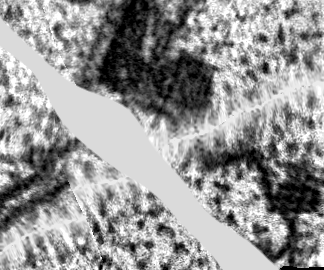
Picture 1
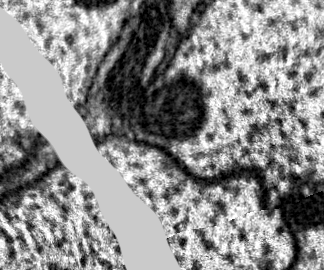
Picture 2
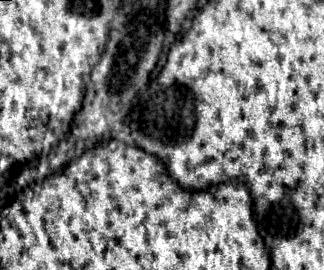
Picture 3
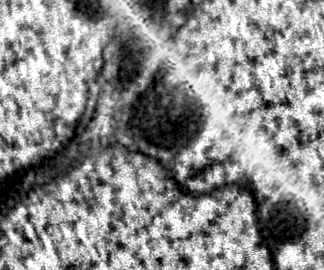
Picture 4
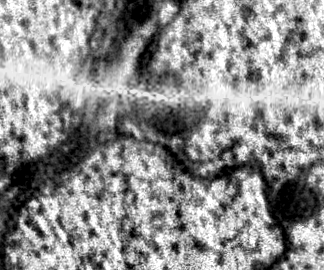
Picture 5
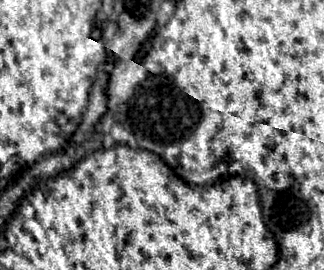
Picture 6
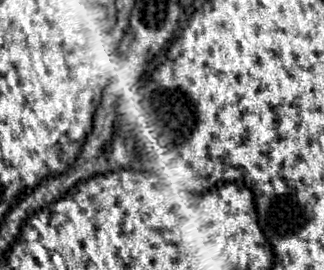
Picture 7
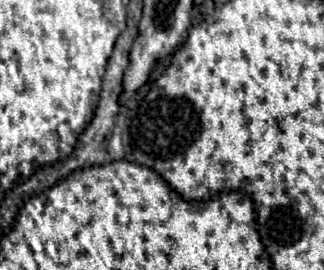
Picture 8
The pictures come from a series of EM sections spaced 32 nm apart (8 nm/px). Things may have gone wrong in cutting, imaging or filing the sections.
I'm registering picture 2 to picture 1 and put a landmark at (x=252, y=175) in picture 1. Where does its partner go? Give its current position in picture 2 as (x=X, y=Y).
(x=252, y=190)

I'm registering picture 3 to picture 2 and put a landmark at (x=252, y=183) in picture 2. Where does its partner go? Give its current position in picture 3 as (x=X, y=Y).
(x=241, y=193)

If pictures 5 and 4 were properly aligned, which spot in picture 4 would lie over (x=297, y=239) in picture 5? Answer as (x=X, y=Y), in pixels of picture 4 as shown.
(x=282, y=261)

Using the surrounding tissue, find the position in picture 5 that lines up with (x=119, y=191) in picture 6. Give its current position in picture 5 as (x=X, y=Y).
(x=124, y=185)

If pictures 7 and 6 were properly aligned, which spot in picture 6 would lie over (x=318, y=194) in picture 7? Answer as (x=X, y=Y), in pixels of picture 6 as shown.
(x=321, y=188)

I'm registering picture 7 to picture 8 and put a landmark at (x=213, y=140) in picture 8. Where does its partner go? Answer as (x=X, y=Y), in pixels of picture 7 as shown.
(x=209, y=131)

